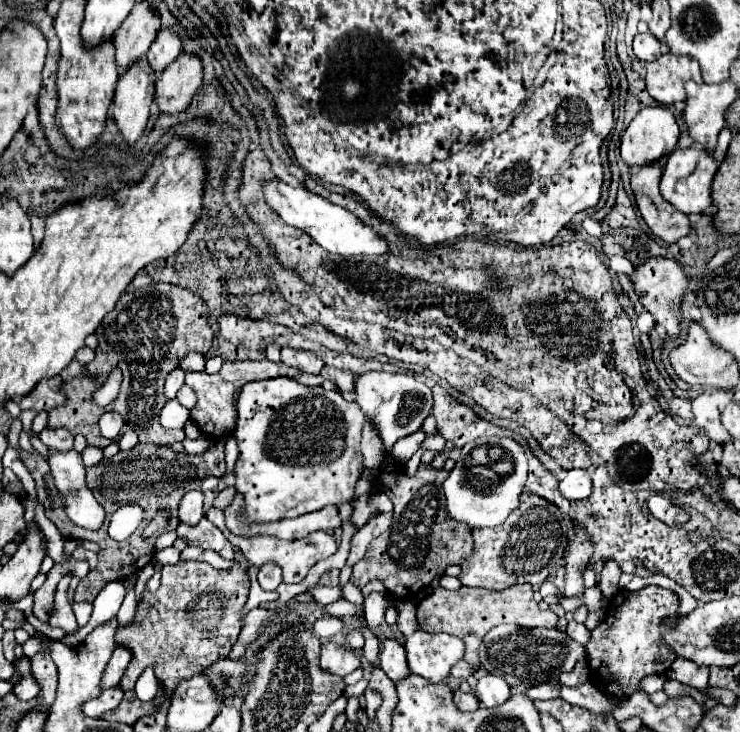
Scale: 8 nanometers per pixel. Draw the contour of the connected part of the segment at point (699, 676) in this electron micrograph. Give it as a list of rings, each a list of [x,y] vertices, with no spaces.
[[[681,657],[671,667],[673,669],[667,671],[667,677],[677,679],[683,685],[695,687],[701,693],[707,693],[707,687],[709,687],[709,667],[695,665],[695,663],[691,663],[687,659],[681,659]]]

